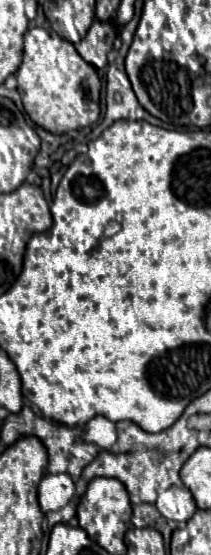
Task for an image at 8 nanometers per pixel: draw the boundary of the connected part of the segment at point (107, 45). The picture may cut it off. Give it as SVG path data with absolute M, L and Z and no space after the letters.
M94 20L88 34L76 44L76 50L88 64L92 64L96 68L104 68L106 54L110 52L116 36L118 36L118 32L110 22Z

